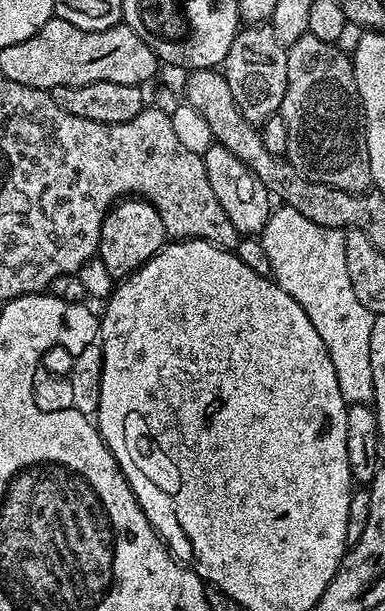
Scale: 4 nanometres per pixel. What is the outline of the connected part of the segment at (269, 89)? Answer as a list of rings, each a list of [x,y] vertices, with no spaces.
[[[266,24],[244,27],[233,38],[233,46],[229,46],[229,54],[225,54],[221,65],[229,82],[229,90],[233,90],[233,102],[237,102],[237,110],[245,114],[250,124],[262,126],[270,116],[276,115],[285,98],[287,85],[287,48],[277,42],[277,34]]]

